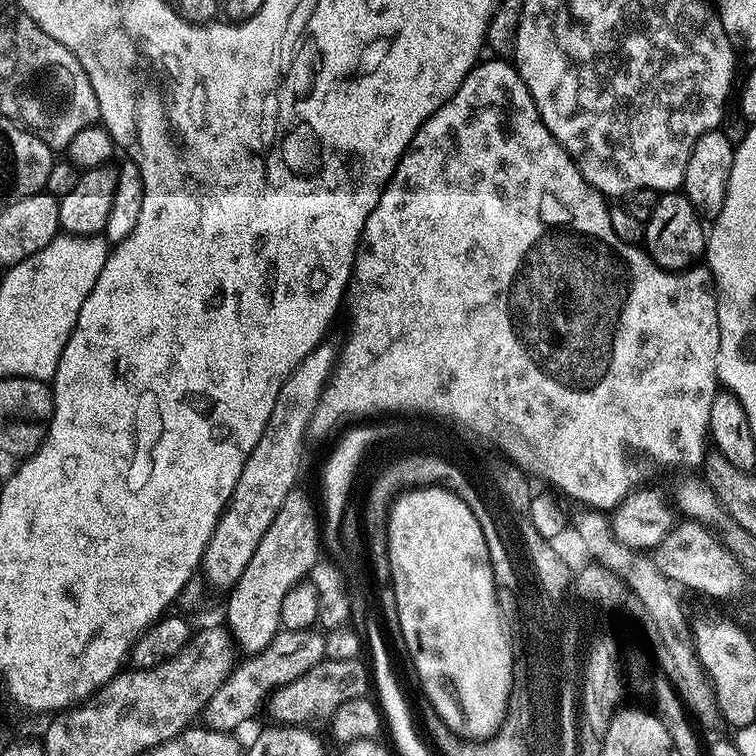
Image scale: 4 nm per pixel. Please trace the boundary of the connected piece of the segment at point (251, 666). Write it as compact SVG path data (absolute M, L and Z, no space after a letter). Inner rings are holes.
M312 628L289 632L281 630L262 651L251 653L241 664L239 661L228 673L214 698L210 698L210 702L204 708L203 723L216 732L235 733L236 728L242 727L259 706L261 709L262 703L270 693L286 682L306 674L306 670L310 670L325 659L324 640L319 634L321 635L319 631Z

